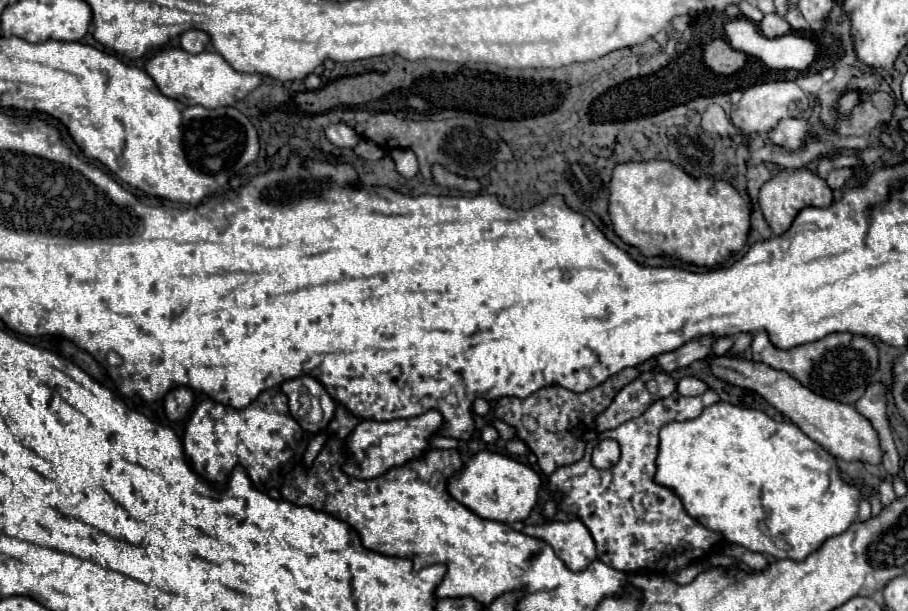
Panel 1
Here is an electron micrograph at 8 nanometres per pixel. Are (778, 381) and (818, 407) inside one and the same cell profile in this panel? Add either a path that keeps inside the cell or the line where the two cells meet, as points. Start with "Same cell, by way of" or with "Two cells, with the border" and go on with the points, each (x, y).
Same cell, by way of (798, 397)

